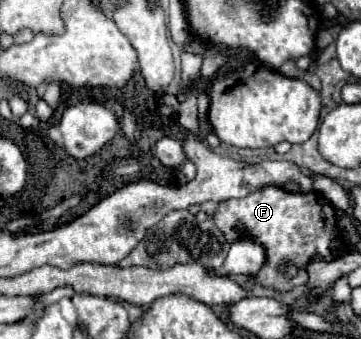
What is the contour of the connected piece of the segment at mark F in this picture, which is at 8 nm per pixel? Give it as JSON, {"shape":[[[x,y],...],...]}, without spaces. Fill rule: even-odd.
{"shape":[[[263,186],[245,198],[239,200],[225,200],[219,202],[215,214],[211,216],[217,230],[223,232],[225,240],[229,244],[251,238],[259,242],[265,248],[267,262],[263,268],[253,274],[259,286],[271,288],[273,292],[289,292],[295,286],[303,286],[309,280],[307,266],[315,258],[323,260],[337,260],[339,250],[333,248],[333,240],[341,238],[341,232],[337,228],[337,214],[333,204],[319,192],[301,194],[301,192],[289,192],[279,186]],[[283,264],[291,264],[297,268],[295,276],[287,276],[283,270]]]}

